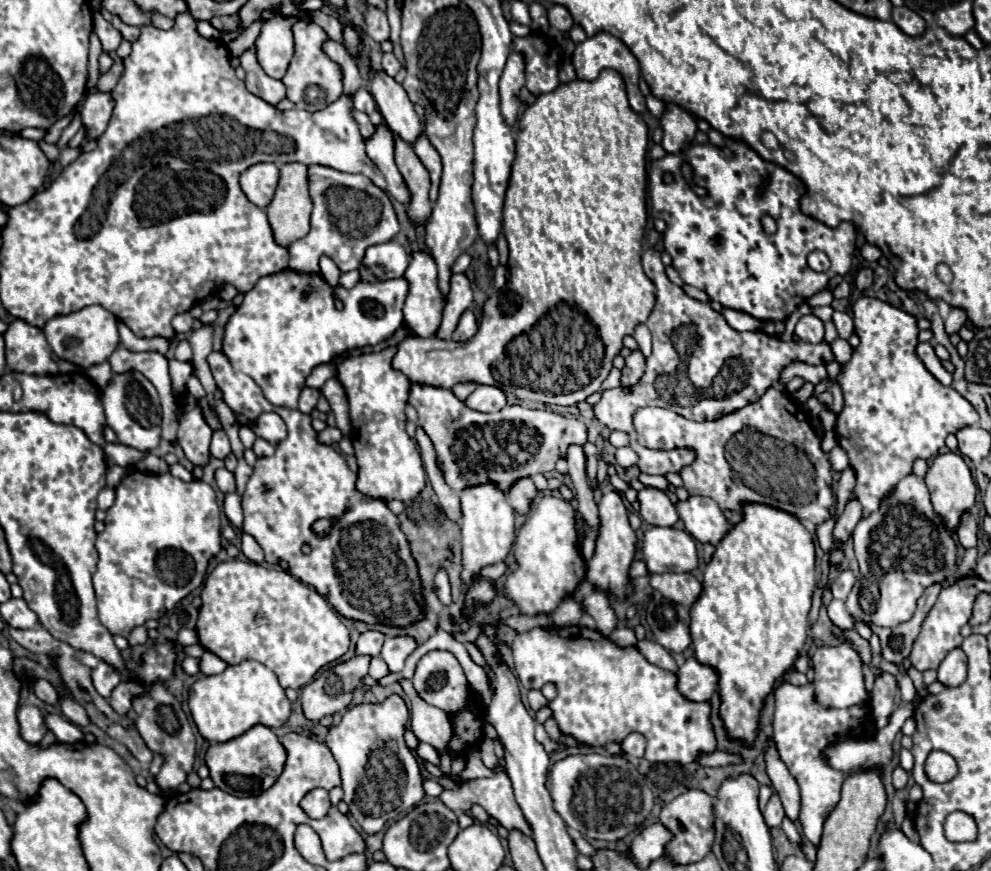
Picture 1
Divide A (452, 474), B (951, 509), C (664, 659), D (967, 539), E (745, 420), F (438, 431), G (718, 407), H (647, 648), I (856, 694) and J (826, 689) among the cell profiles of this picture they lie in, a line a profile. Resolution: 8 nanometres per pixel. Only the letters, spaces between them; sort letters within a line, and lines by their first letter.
A F
B
C H
D
E
G
I J

